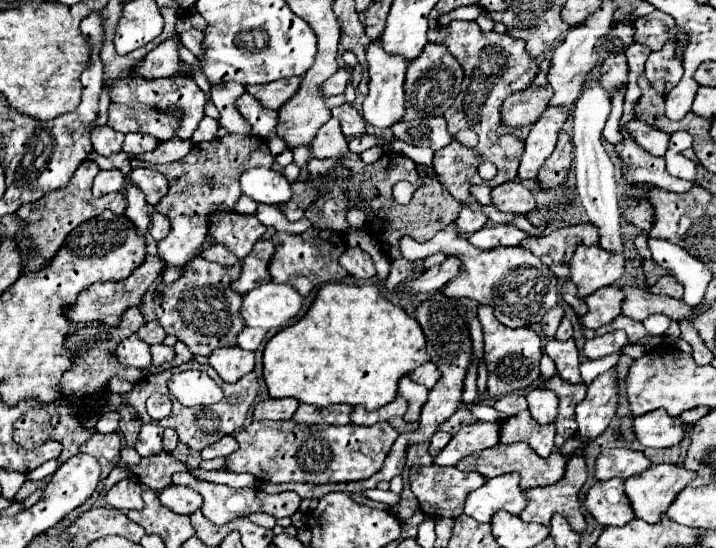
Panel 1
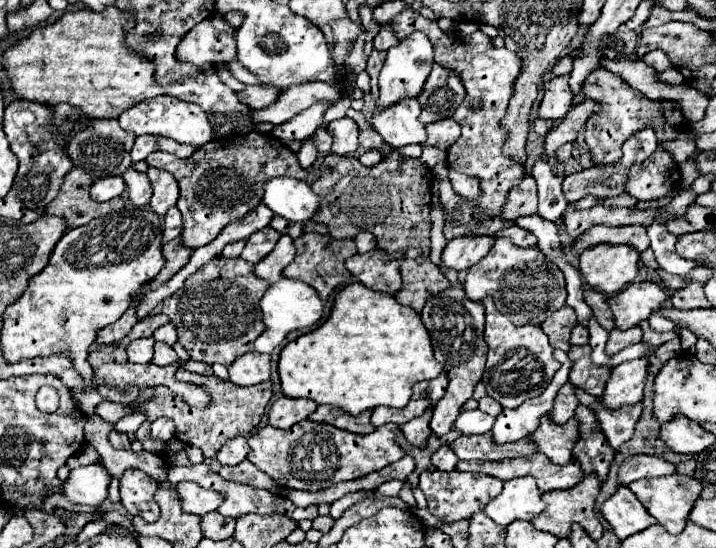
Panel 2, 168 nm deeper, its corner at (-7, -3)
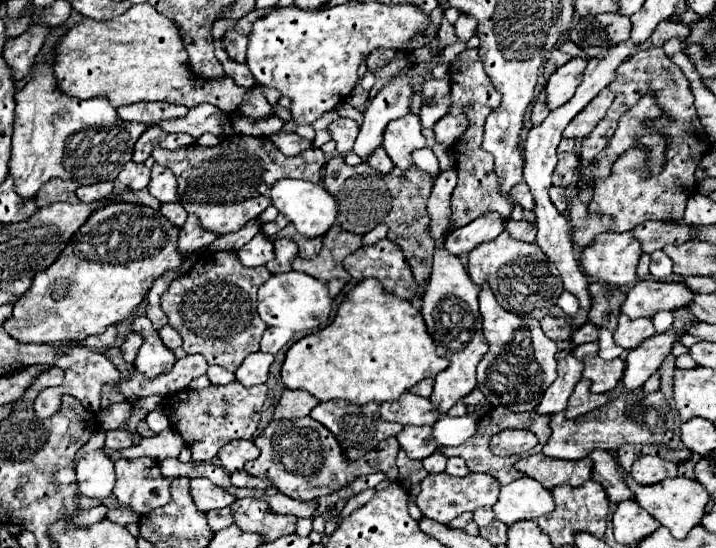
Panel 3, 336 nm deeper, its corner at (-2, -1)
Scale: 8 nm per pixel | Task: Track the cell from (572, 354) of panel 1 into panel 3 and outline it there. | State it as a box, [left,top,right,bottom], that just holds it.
[575,342,625,394]

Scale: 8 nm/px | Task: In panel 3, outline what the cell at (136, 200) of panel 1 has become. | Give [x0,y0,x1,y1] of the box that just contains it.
[119,162,149,190]

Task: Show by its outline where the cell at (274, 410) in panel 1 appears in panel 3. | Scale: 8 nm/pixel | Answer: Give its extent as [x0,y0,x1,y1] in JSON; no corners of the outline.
[275,390,319,420]

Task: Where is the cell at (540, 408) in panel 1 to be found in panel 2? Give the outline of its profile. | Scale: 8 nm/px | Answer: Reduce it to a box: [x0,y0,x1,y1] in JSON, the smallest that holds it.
[548,382,578,424]

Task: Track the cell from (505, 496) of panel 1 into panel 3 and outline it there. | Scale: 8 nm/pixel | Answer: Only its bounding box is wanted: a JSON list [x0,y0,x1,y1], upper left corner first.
[493,476,555,526]

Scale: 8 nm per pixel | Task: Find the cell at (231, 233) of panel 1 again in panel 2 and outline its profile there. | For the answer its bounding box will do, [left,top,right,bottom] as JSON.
[240,226,280,264]

